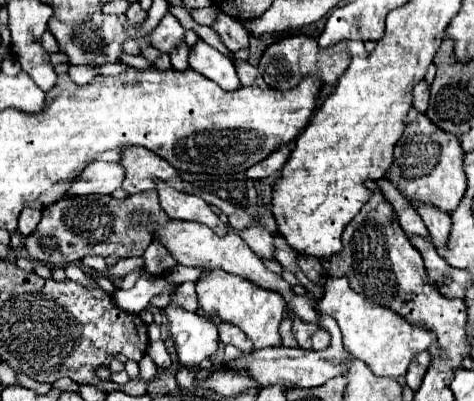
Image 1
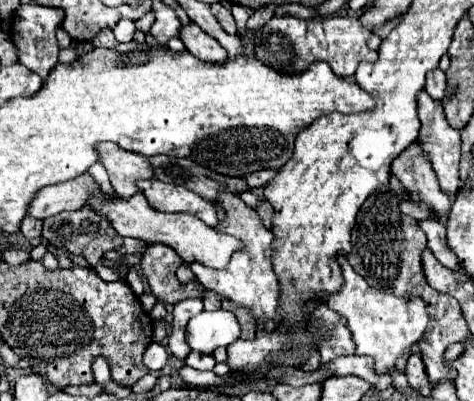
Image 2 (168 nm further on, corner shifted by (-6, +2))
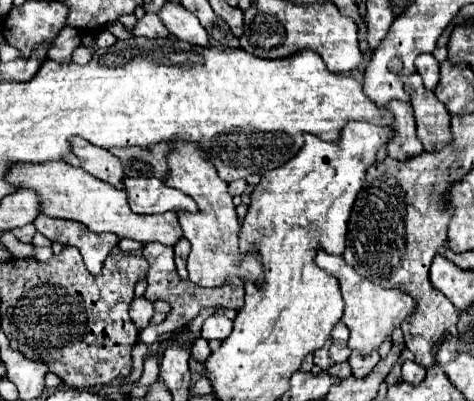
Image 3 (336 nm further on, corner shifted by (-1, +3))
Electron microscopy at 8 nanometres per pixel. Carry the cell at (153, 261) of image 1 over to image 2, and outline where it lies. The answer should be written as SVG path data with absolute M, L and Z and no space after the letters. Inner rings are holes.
M161 243L149 245L147 251L143 253L141 271L151 287L151 293L167 305L181 303L183 299L189 297L203 299L203 295L209 291L203 285L181 285L175 275L181 263L183 263L181 257L171 247Z

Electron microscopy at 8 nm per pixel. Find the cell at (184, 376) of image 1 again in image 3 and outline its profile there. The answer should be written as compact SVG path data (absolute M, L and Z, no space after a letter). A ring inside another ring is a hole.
M196 338L194 344L192 344L192 358L196 358L200 364L204 364L208 356L210 356L208 342L204 338Z

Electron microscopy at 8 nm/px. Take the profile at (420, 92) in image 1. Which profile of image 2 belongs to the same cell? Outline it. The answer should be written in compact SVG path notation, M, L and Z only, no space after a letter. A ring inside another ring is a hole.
M439 67L427 73L425 91L427 91L433 99L443 99L443 95L445 95L445 73L443 73Z

